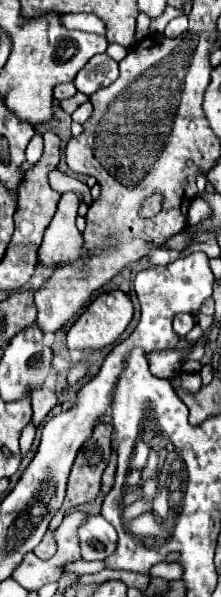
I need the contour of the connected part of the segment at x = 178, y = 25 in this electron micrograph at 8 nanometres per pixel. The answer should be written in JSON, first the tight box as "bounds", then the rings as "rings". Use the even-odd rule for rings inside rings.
{"bounds":[164,16,188,38],"rings":[[[186,16],[174,18],[174,20],[168,22],[168,26],[166,26],[166,30],[164,30],[164,36],[176,38],[176,36],[180,36],[182,32],[186,32],[186,28],[188,28],[188,18],[186,18]]]}

